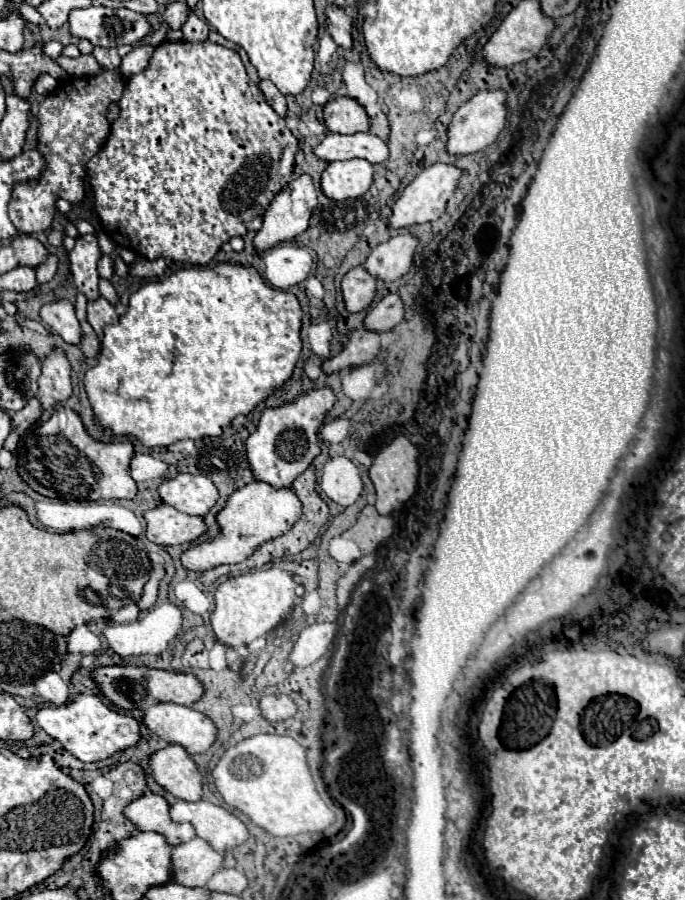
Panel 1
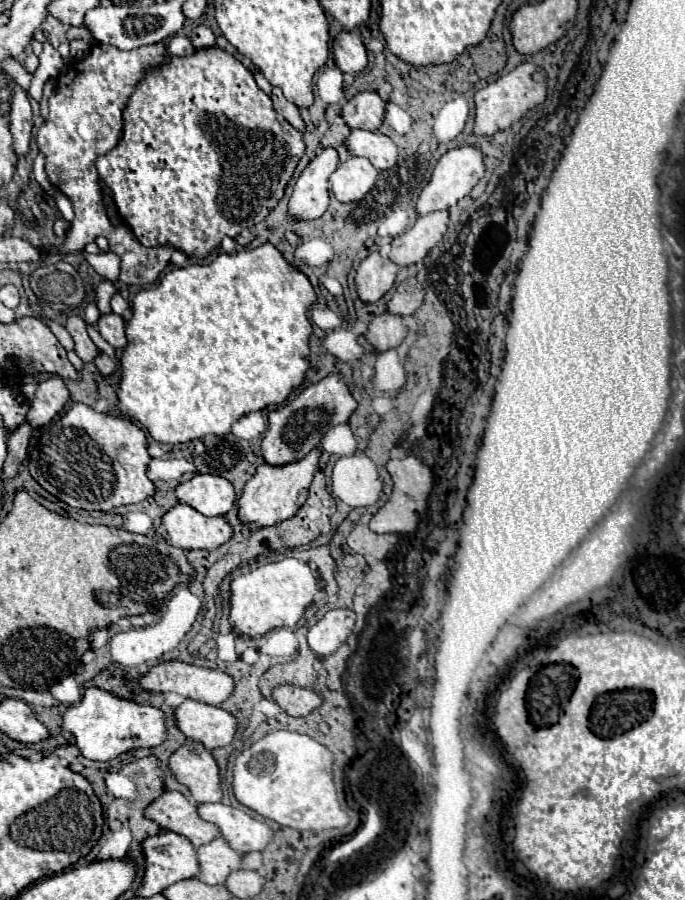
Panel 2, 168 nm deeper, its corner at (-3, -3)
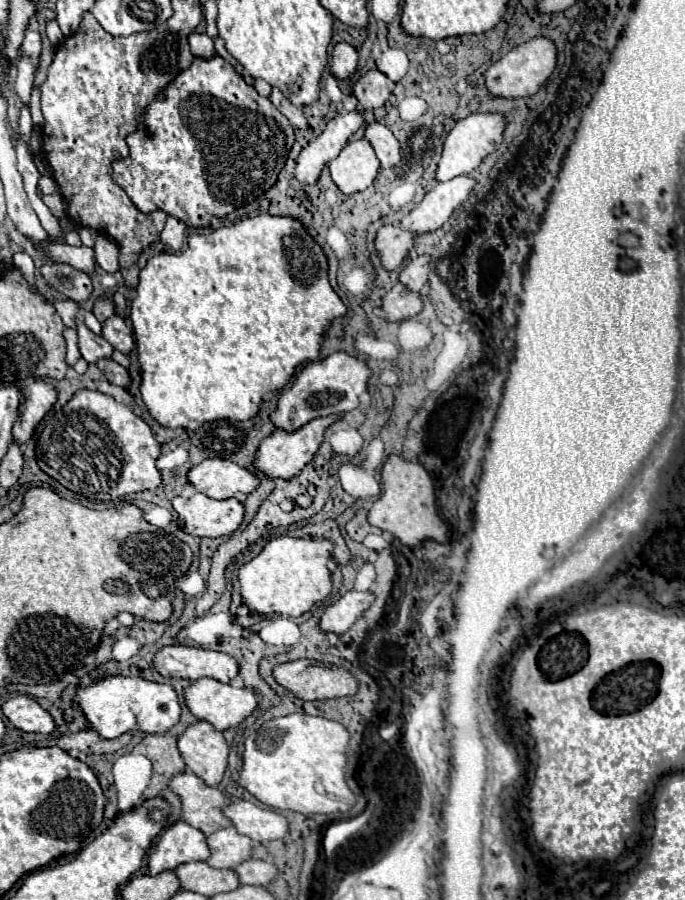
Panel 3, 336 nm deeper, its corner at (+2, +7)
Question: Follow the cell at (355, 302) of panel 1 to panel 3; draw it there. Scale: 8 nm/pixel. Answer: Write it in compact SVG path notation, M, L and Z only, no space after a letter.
M383 226L375 238L375 250L385 270L397 270L413 246L413 234L405 234L397 226Z

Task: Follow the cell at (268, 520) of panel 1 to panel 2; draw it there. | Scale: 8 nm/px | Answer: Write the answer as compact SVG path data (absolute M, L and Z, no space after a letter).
M312 448L302 460L298 460L298 464L282 464L282 468L274 468L272 464L262 462L256 474L246 482L244 494L238 500L242 522L252 530L258 530L262 526L272 526L276 522L292 518L308 498L308 488L316 472L320 452L320 448Z

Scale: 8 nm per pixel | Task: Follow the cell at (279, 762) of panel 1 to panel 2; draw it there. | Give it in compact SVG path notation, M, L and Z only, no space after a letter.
M276 730L260 738L236 758L232 786L240 804L282 826L296 830L332 830L344 828L350 822L350 816L340 808L336 798L332 752L306 734Z

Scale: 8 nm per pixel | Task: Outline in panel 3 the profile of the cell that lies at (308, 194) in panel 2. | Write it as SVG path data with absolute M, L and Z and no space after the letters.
M359 110L341 114L341 116L335 116L333 120L329 120L325 130L301 150L301 154L297 158L295 178L303 186L315 186L319 182L321 172L327 166L327 162L339 156L339 152L347 144L349 136L361 124L363 124L363 118L361 118Z

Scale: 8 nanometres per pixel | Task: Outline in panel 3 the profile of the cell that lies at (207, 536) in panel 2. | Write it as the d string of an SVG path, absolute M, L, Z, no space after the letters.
M193 494L189 498L173 498L173 508L179 514L183 532L197 538L217 538L233 534L243 520L243 504L235 498L213 500L205 494Z

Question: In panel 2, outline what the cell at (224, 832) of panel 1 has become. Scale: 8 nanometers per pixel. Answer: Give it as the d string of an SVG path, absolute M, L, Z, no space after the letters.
M200 804L200 818L212 822L220 828L222 836L230 842L234 850L240 854L248 854L254 850L264 850L268 842L274 838L274 830L260 820L254 820L244 810L226 804Z

